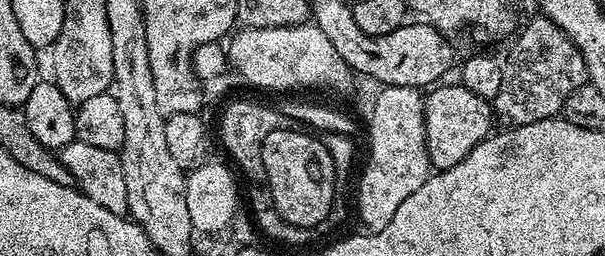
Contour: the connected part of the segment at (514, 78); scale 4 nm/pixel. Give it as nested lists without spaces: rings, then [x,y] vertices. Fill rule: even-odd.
[[[537,17],[523,28],[506,58],[501,59],[504,80],[500,83],[500,92],[496,92],[492,100],[495,115],[511,118],[509,121],[516,126],[559,117],[564,100],[588,82],[584,56],[580,56],[573,40],[551,18]]]

